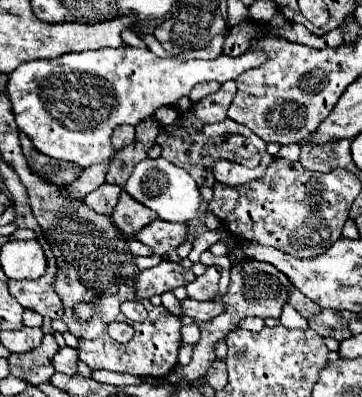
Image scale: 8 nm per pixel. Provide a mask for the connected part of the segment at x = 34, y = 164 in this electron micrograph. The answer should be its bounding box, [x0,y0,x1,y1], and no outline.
[19,131,81,185]

